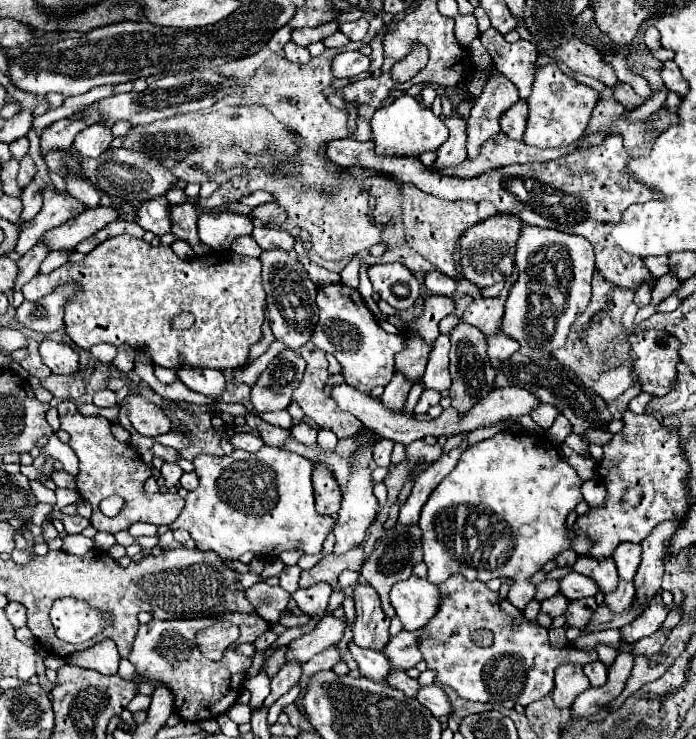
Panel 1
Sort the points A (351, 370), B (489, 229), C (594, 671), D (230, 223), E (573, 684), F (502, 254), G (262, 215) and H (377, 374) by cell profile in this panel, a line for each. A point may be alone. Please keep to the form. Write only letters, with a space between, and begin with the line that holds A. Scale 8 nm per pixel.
A H
B F
C
D
E
G

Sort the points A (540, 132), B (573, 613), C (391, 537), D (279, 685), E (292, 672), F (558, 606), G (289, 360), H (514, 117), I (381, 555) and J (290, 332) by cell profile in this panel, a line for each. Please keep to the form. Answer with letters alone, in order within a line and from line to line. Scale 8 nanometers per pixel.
A
B
C I
D E
F
G
H
J

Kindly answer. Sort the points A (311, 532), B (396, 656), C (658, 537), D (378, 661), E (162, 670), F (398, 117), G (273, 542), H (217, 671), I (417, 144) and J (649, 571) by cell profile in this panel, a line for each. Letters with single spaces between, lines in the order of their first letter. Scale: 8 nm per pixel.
A G
B
C J
D
E H
F I

